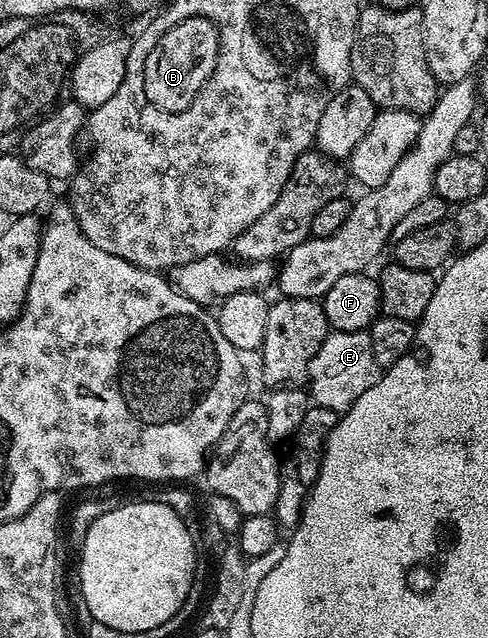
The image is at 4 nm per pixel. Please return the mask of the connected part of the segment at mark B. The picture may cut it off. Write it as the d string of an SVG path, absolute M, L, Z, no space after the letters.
M189 17L174 25L157 41L144 64L144 85L148 102L161 111L175 114L191 106L219 54L219 32L206 17Z

